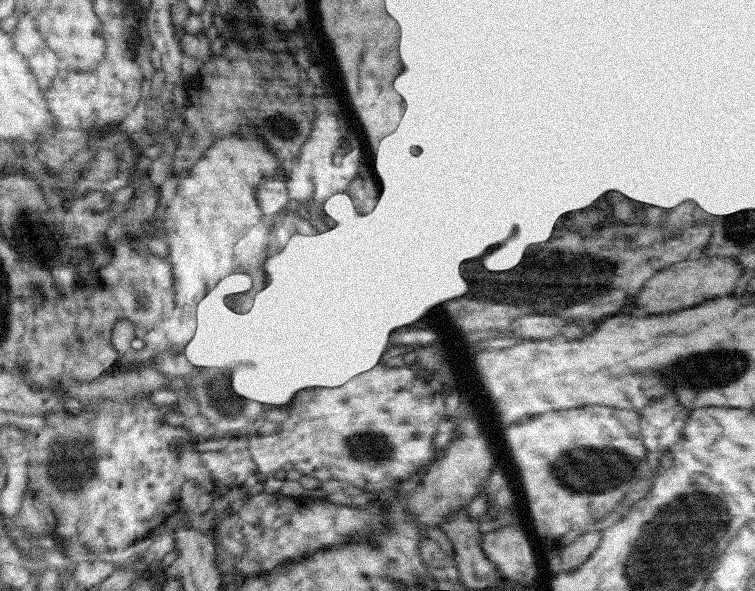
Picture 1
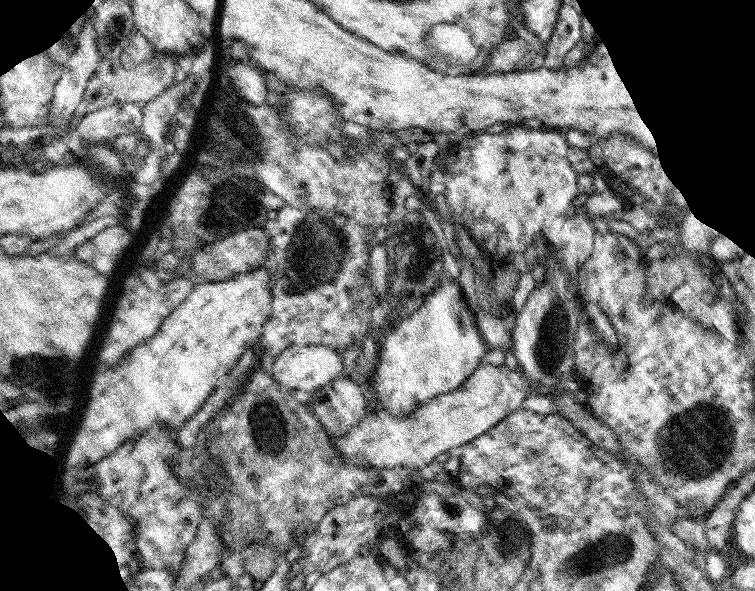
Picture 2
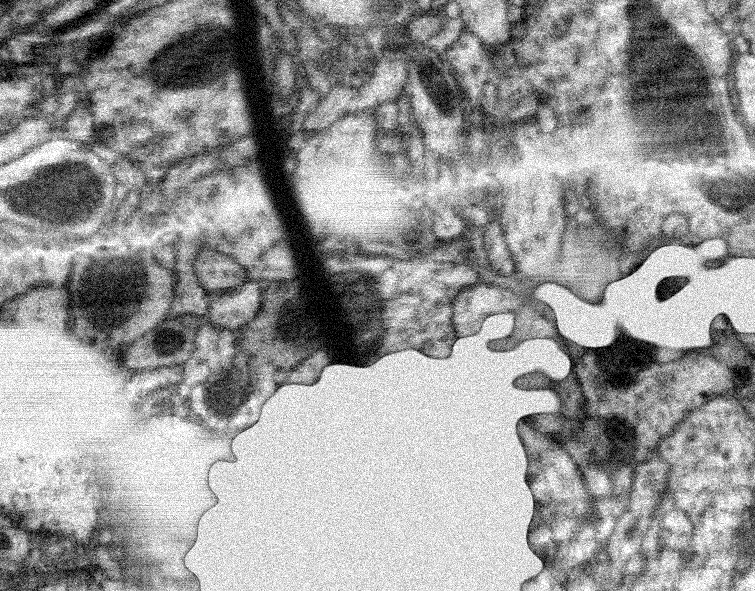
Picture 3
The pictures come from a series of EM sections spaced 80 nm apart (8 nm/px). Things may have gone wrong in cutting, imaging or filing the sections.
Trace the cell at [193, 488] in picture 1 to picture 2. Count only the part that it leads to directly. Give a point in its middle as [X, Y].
[662, 275]

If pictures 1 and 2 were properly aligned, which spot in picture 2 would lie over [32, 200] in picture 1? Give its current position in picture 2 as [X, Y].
[484, 565]

